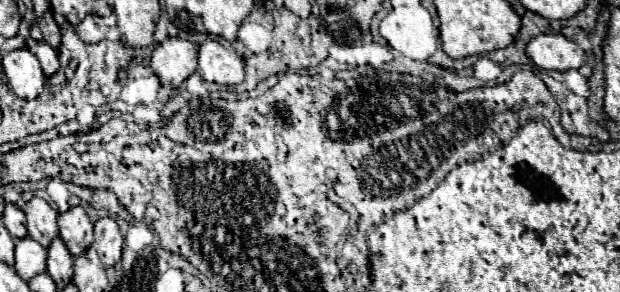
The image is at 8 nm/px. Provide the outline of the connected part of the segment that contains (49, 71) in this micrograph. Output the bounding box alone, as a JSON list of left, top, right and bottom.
[18,26,60,76]

